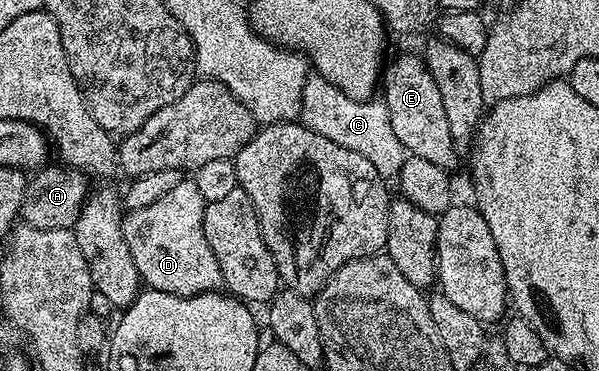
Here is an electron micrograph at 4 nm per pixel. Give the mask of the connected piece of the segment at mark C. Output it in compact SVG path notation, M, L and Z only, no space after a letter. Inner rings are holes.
M310 73L304 81L300 121L308 129L320 133L320 137L328 137L328 141L336 141L336 145L344 145L344 149L352 149L352 153L360 153L360 157L372 161L376 173L380 173L387 181L393 180L402 172L403 167L407 166L408 153L404 145L400 145L396 132L392 130L392 117L388 117L388 109L381 98L353 99L348 97L348 93L332 85L332 81L328 81L323 75Z

